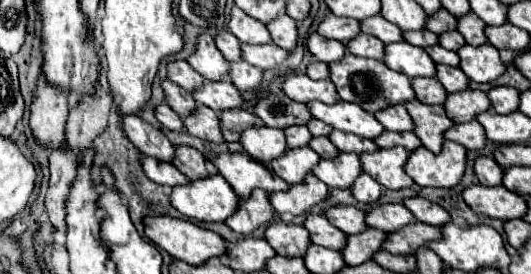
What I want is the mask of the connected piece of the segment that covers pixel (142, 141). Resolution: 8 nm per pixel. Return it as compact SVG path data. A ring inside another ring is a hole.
M124 116L124 134L126 138L144 154L152 156L162 162L172 162L176 148L174 144L162 134L162 130L150 126L138 116Z

